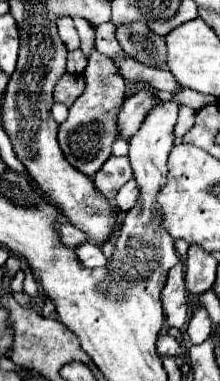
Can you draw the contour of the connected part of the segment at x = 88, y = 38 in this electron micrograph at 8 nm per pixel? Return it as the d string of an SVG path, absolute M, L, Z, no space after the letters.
M75 17L73 18L73 21L78 35L80 37L80 49L82 49L82 52L87 57L89 57L90 53L92 53L94 49L95 29L90 23L88 23L86 20L82 18Z

